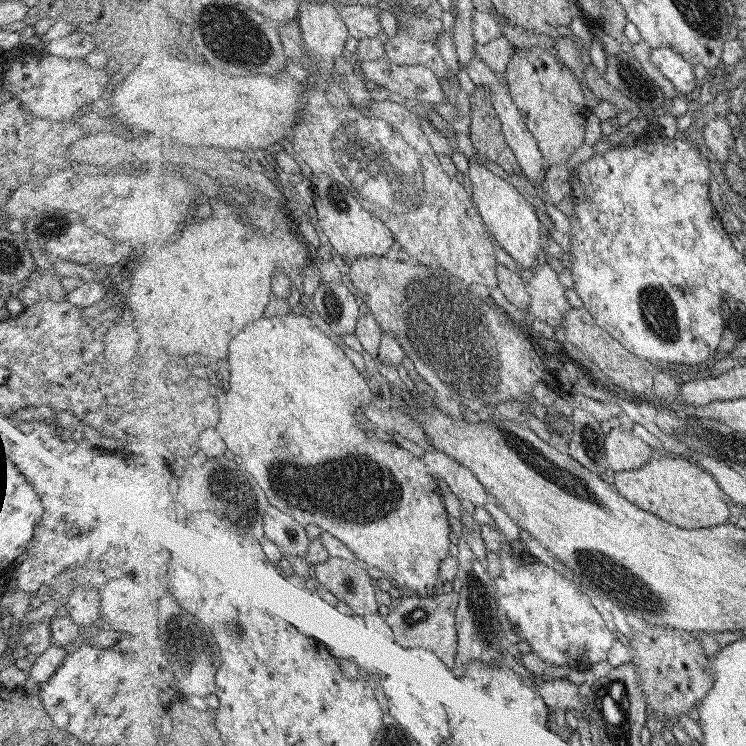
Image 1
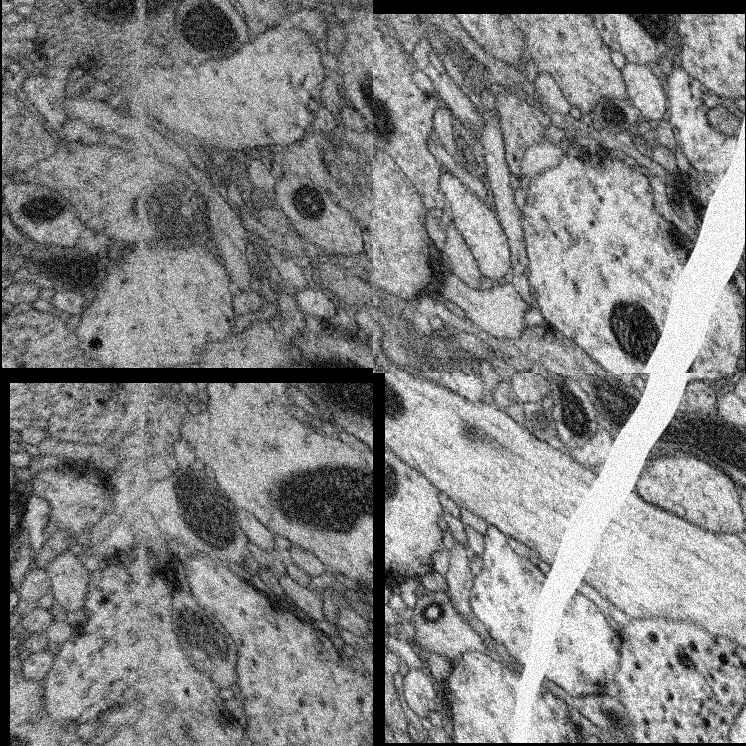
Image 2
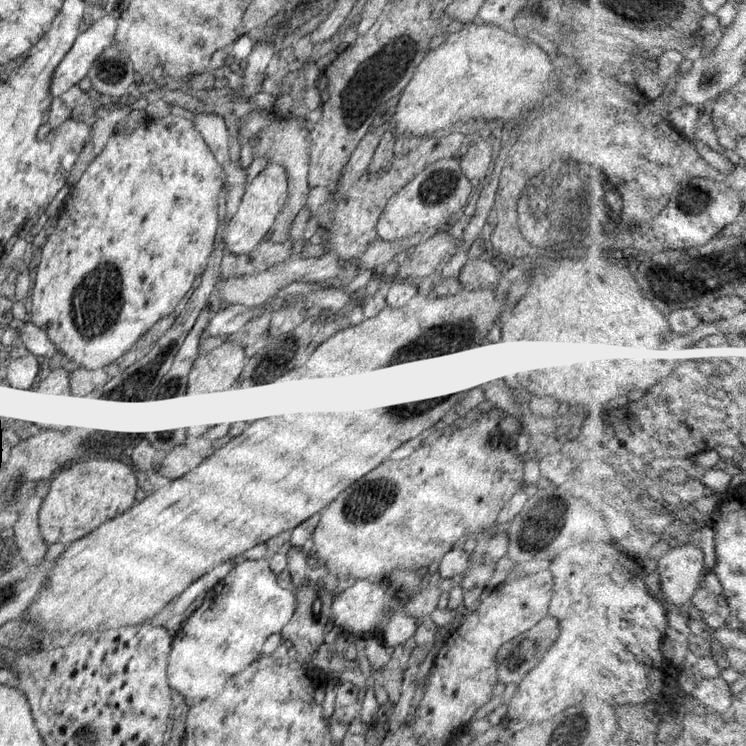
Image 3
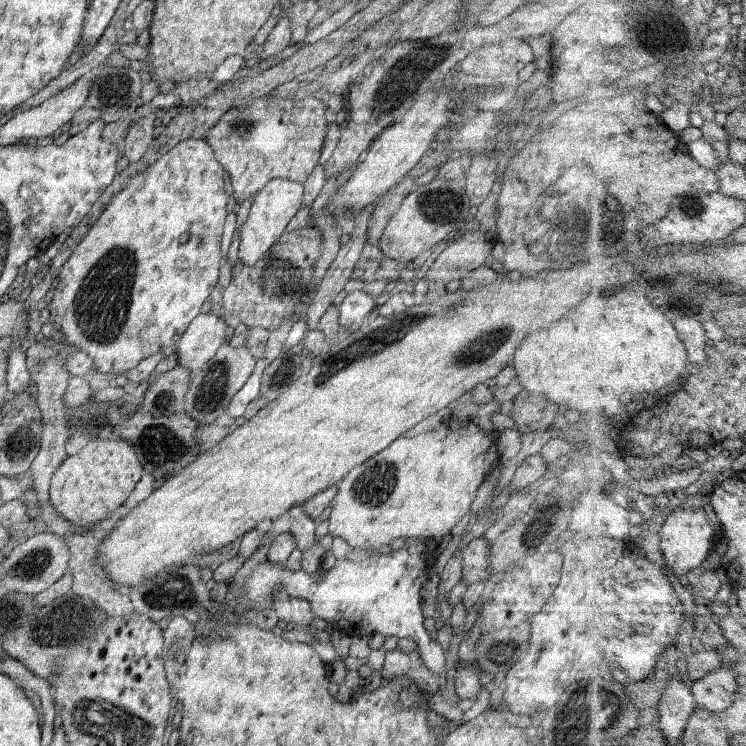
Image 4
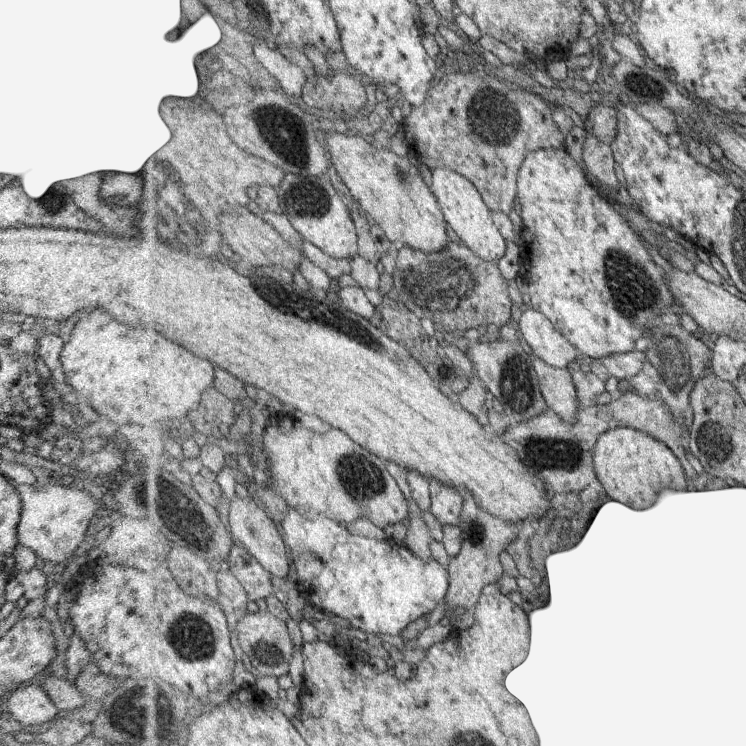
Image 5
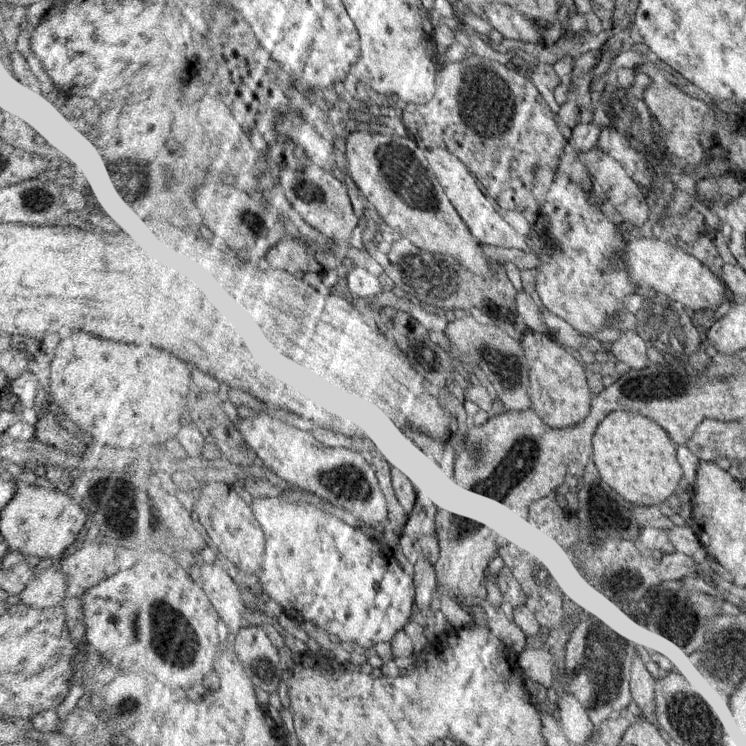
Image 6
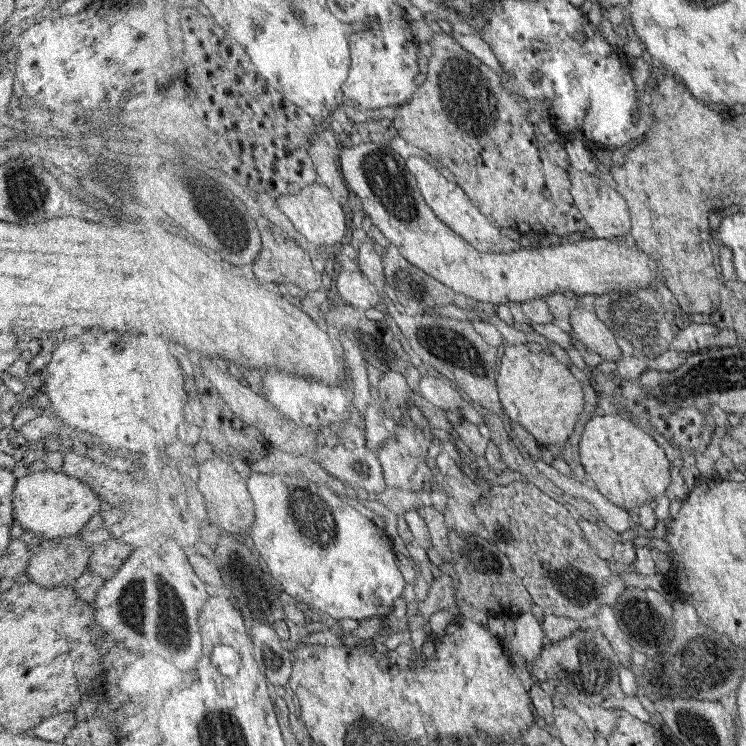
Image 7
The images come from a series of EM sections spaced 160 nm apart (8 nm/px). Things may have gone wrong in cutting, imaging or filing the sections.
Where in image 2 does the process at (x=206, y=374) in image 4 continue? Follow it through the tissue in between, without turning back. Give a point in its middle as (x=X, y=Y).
(x=532, y=387)

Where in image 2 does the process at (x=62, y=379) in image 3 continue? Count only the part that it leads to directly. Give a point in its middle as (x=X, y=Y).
(x=732, y=411)

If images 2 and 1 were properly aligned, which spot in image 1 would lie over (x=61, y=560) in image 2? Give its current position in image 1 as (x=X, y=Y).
(x=63, y=567)

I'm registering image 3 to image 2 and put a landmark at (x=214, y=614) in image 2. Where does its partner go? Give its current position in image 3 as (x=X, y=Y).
(x=529, y=620)

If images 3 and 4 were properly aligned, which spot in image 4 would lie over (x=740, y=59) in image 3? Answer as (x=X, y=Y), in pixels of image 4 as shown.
(x=741, y=85)

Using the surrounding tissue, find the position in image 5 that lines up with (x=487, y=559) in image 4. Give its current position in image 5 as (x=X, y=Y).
(x=258, y=559)

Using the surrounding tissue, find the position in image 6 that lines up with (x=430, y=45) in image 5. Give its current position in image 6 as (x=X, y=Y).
(x=435, y=39)

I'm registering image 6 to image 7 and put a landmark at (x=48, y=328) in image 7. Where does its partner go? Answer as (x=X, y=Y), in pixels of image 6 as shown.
(x=43, y=334)

